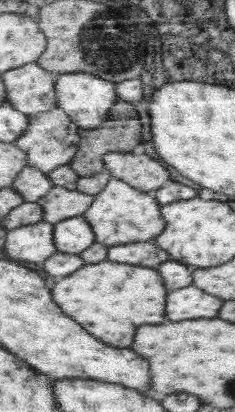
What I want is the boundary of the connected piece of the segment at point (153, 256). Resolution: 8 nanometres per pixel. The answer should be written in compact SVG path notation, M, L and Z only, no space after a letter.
M155 240L110 247L109 260L113 262L127 262L127 264L141 264L149 268L157 268L171 260L171 254L157 246Z

